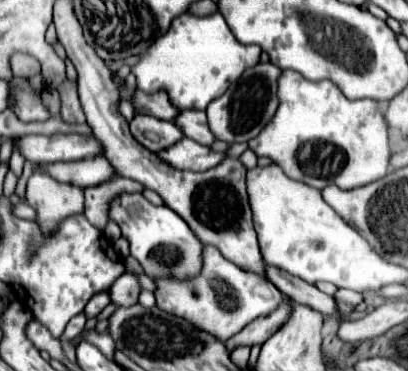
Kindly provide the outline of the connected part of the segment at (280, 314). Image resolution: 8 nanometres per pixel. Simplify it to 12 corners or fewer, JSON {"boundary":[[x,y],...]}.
{"boundary":[[289,304],[253,320],[225,342],[231,354],[239,346],[263,344],[285,324]]}

